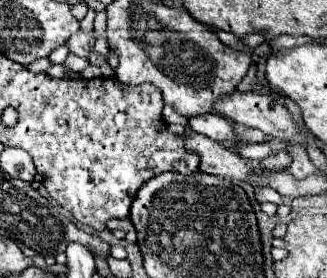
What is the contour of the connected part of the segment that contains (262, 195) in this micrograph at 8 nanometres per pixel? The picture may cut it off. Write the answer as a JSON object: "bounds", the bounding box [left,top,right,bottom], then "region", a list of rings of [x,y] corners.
{"bounds":[254,187,282,205],"region":[[[256,187],[256,189],[254,189],[254,195],[256,195],[256,201],[258,201],[258,203],[270,201],[270,203],[280,205],[280,199],[282,199],[282,195],[278,195],[278,191],[274,191],[272,187]]]}

